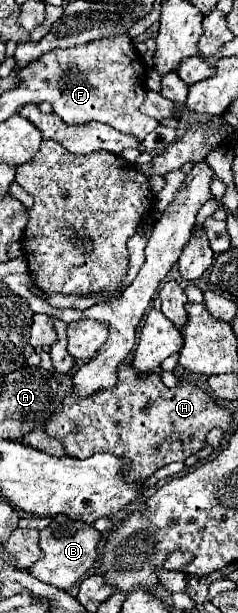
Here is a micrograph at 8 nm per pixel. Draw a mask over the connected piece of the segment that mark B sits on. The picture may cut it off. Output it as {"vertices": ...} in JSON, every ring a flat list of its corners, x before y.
{"vertices":[[56,515,52,523,40,531,40,549,44,551,44,557,30,567,30,573,48,585,54,585,58,589,70,589,94,565,100,539,102,533,96,531,94,525,72,521,66,515]]}

